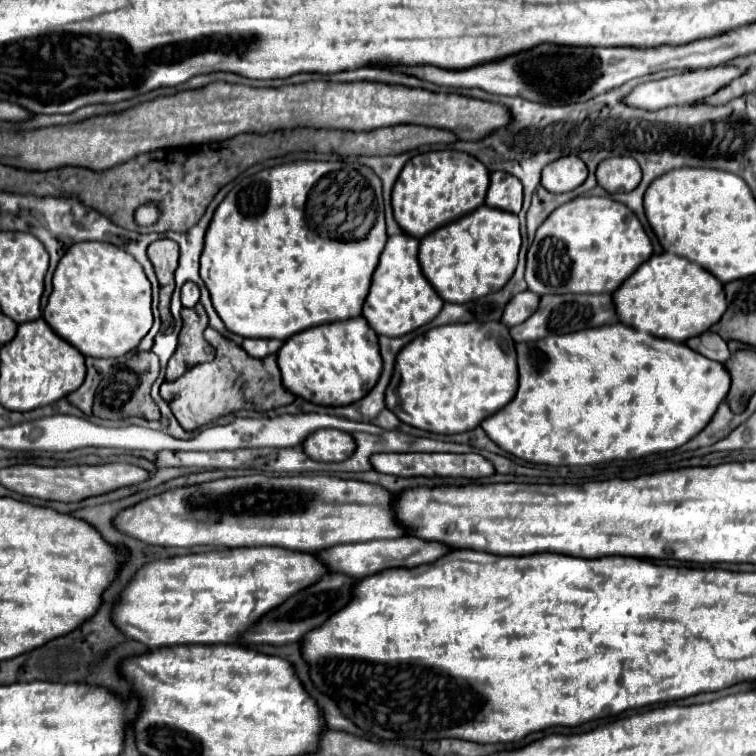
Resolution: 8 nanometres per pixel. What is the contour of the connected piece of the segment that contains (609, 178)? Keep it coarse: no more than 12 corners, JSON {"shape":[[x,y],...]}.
{"shape":[[631,156],[599,164],[597,184],[609,194],[631,192],[641,168]]}

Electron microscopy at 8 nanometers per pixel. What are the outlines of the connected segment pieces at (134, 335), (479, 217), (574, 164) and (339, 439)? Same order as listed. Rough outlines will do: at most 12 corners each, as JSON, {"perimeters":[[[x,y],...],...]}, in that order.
{"perimeters":[[[73,244],[43,318],[83,356],[125,356],[153,326],[141,264]],[[481,206],[427,234],[425,278],[445,302],[501,290],[519,220]],[[577,156],[547,164],[541,184],[549,192],[571,192],[587,178]],[[341,430],[313,432],[305,454],[341,462],[353,454],[353,436]]]}

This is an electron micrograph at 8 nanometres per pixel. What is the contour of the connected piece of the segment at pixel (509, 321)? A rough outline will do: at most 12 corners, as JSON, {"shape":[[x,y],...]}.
{"shape":[[515,294],[505,306],[501,322],[517,326],[525,322],[539,304],[539,296]]}

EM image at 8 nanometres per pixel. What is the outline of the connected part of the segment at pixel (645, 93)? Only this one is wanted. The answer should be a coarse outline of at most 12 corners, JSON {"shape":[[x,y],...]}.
{"shape":[[701,68],[635,86],[623,104],[659,110],[703,100],[741,70]]}

